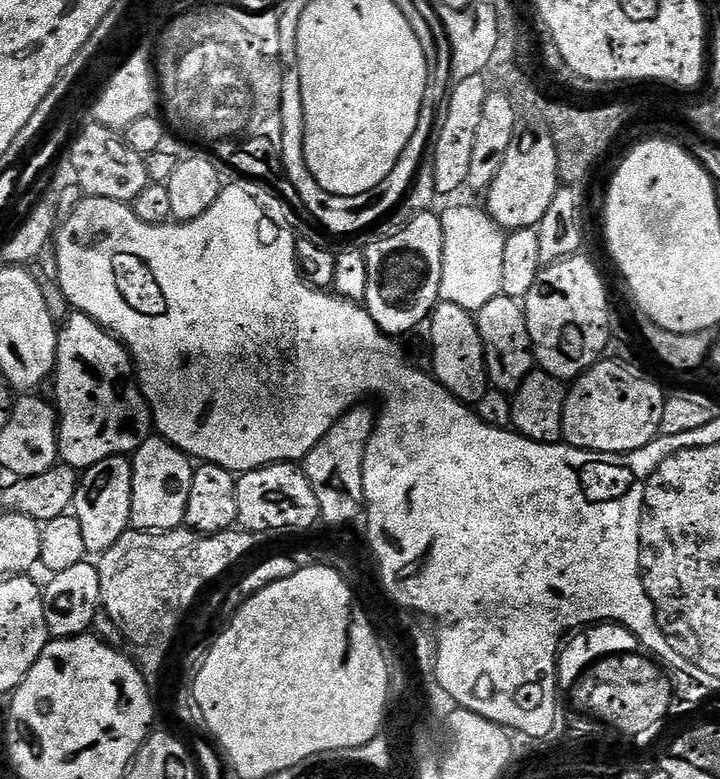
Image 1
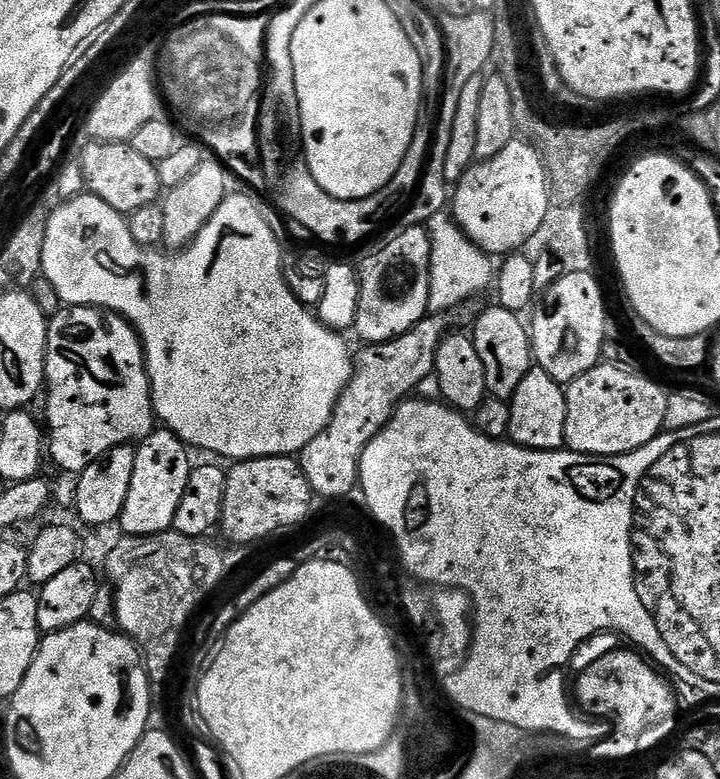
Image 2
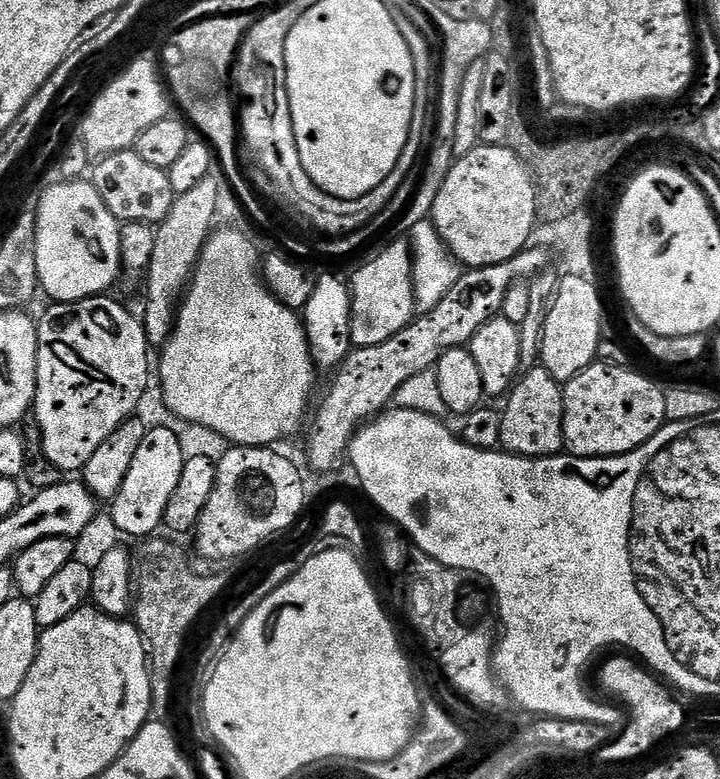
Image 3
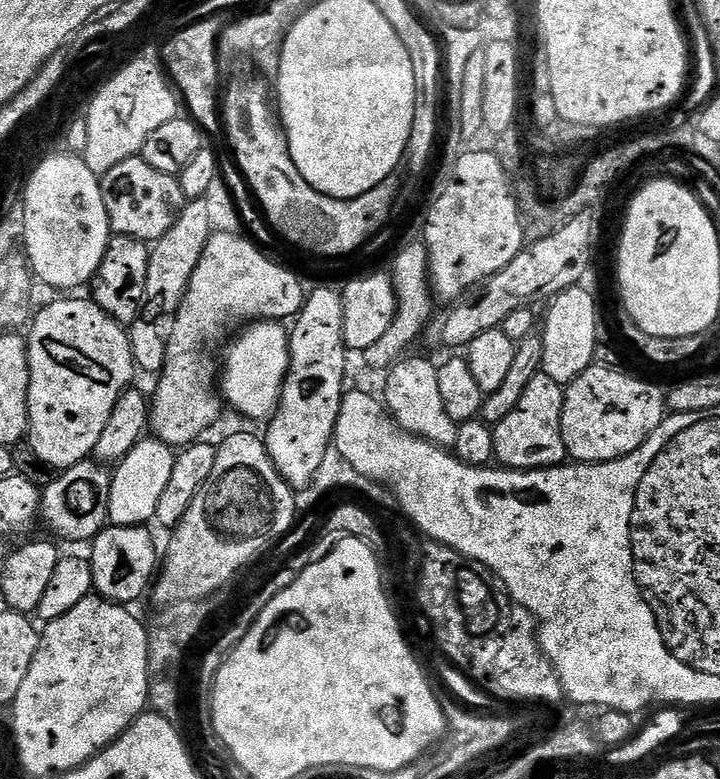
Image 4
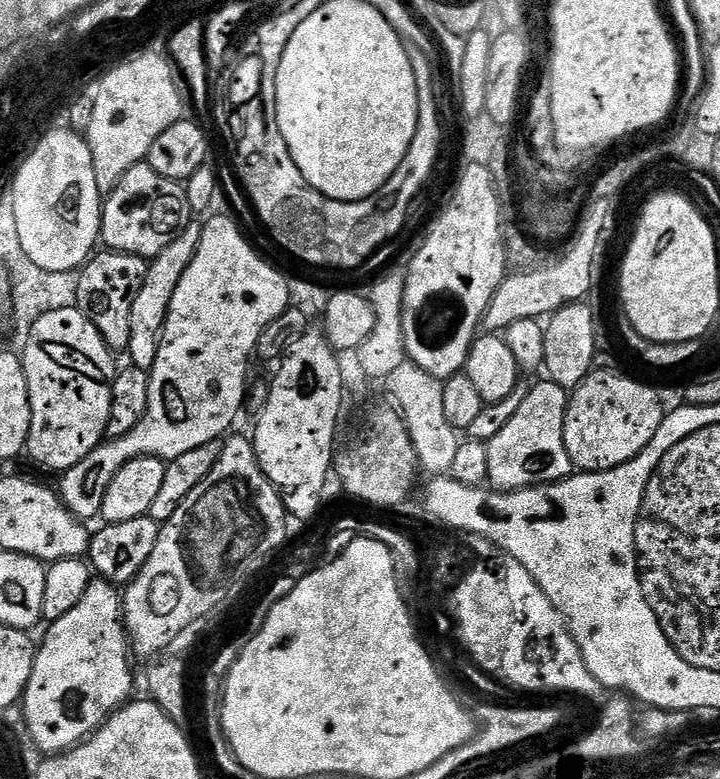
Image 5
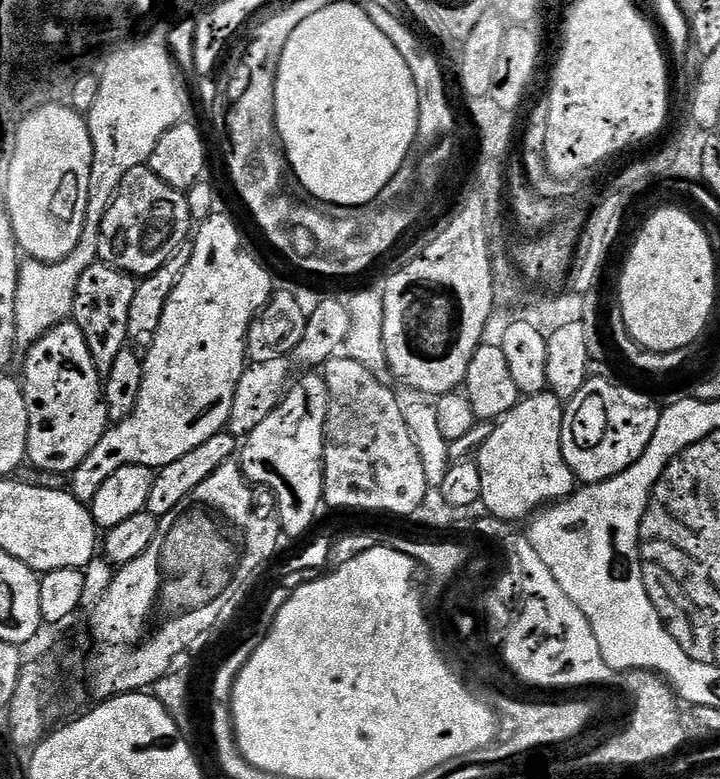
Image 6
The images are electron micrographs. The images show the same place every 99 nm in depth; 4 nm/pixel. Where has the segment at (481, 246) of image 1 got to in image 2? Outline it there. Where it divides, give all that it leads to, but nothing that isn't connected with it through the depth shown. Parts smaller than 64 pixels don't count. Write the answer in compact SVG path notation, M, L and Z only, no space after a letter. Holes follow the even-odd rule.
M441 210L426 221L430 238L430 298L428 310L432 314L446 314L463 300L476 296L494 280L493 257L483 252L478 245L458 226L451 211Z

